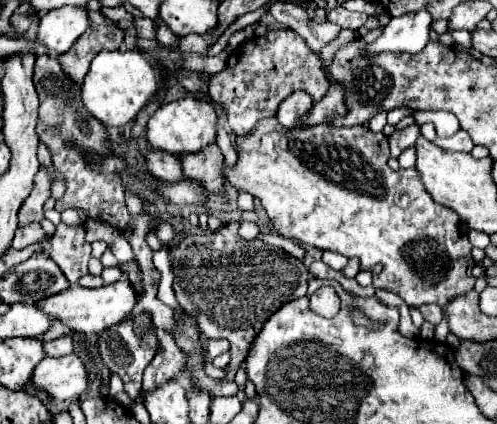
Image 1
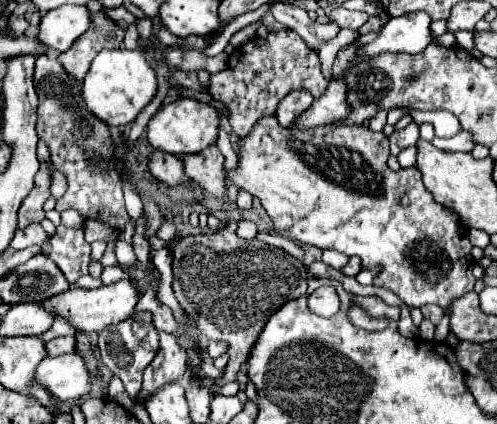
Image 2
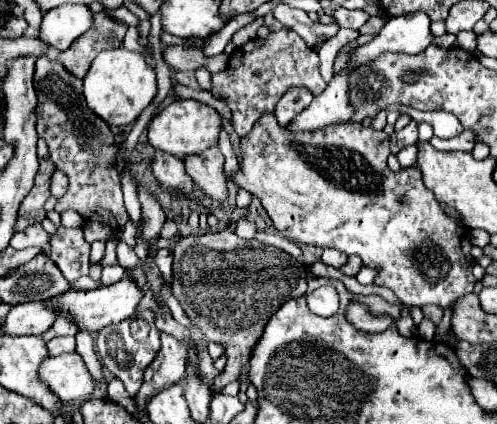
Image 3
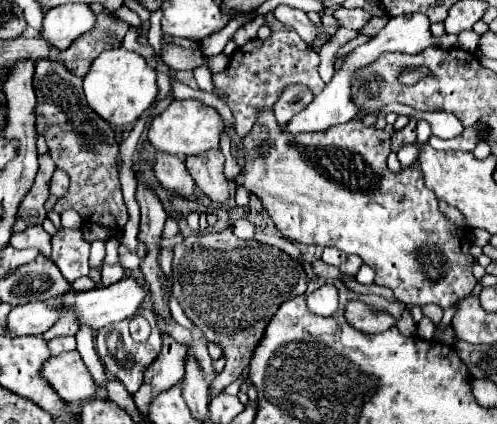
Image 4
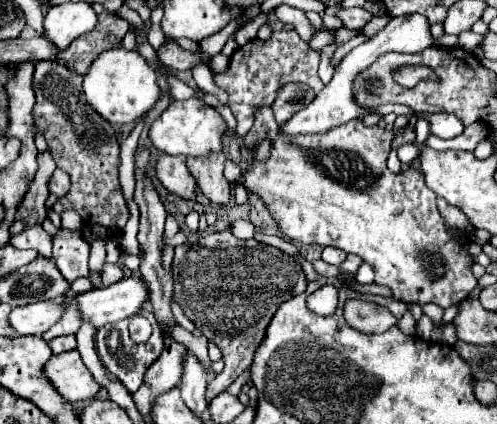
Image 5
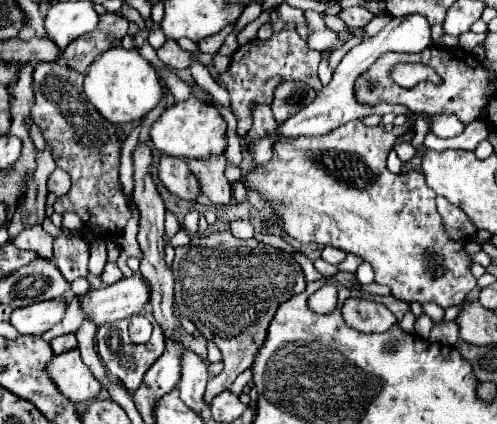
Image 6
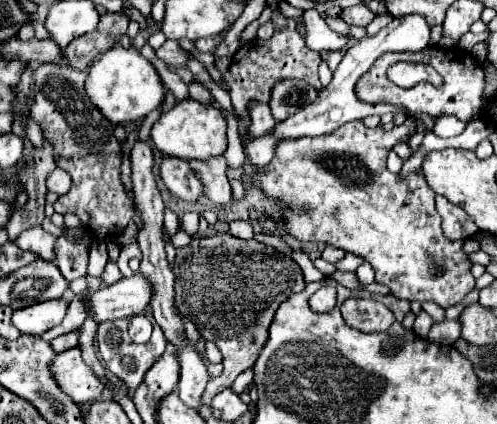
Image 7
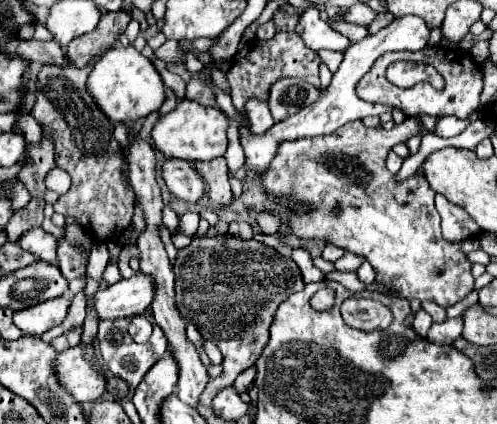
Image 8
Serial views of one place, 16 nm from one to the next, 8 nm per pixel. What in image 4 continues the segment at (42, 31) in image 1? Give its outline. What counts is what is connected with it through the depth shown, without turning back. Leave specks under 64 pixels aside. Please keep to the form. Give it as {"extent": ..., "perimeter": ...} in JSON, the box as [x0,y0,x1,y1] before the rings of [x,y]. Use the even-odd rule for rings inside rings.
{"extent":[40,4,96,50],"perimeter":[[[62,4],[44,14],[40,38],[56,50],[66,50],[78,36],[94,26],[96,18],[88,4]]]}

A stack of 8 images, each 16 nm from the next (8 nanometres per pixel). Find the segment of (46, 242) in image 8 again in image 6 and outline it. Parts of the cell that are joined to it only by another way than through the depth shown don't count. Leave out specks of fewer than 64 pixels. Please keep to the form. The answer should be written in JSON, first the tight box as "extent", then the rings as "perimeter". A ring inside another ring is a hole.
{"extent":[12,226,52,258],"perimeter":[[[32,226],[12,238],[12,244],[20,250],[36,250],[42,258],[52,258],[52,236],[42,230],[42,226]]]}

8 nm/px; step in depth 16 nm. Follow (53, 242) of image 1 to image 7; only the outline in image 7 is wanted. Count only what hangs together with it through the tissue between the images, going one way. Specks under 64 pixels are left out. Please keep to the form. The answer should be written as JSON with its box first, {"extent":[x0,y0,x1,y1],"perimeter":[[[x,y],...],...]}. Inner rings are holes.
{"extent":[56,230,88,282],"perimeter":[[[66,230],[62,236],[56,238],[56,266],[68,282],[86,276],[88,248],[80,240],[70,240]]]}

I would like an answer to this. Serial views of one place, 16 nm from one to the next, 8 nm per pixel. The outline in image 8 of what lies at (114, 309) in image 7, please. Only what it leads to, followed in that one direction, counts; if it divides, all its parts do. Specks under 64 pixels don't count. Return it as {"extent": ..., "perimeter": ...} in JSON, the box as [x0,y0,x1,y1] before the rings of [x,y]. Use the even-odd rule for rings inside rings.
{"extent":[92,272,154,320],"perimeter":[[[136,272],[128,280],[122,278],[120,282],[104,290],[98,290],[92,296],[92,306],[96,310],[98,320],[116,320],[144,314],[144,310],[152,302],[152,296],[154,296],[152,280]]]}

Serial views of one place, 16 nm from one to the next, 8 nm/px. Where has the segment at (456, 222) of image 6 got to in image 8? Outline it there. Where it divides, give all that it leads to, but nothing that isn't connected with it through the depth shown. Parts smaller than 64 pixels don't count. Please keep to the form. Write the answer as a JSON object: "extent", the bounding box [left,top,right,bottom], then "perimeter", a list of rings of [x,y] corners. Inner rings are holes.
{"extent":[436,194,480,242],"perimeter":[[[436,194],[436,210],[442,216],[442,232],[446,240],[462,242],[462,240],[468,240],[480,234],[478,224],[460,206],[450,204],[440,194]]]}

